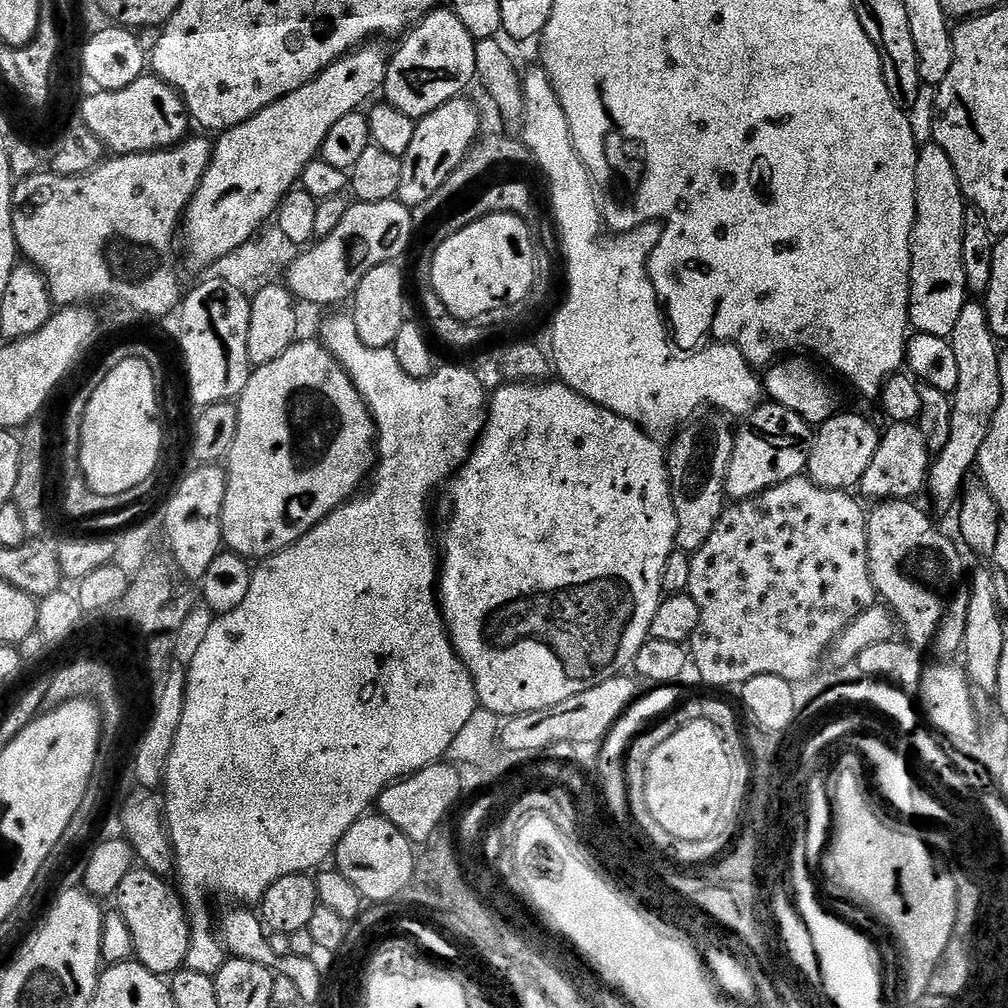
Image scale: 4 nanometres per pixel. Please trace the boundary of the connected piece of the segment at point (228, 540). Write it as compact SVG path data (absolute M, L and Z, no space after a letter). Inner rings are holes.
M315 339L304 340L294 343L282 358L274 358L274 362L266 362L266 366L255 369L249 375L246 386L241 390L238 397L238 434L234 434L234 446L230 446L226 457L226 475L228 485L226 486L226 498L222 506L222 534L223 543L227 551L235 552L238 556L245 558L267 558L274 553L288 548L298 538L302 538L314 526L318 526L328 517L335 508L341 508L348 503L353 496L361 491L360 483L369 479L374 465L378 460L378 433L376 422L372 419L372 411L369 410L364 396L354 386L354 382L348 376L348 371L333 358L331 352L324 347L323 343Z

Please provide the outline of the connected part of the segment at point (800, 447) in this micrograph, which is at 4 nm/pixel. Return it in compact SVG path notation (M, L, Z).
M764 402L743 417L739 424L734 432L736 441L724 487L725 493L733 501L749 500L767 488L793 480L807 469L814 428L793 410L773 402Z

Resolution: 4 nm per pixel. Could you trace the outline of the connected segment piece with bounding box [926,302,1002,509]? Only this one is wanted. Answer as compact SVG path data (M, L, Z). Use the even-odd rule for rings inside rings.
M969 302L962 306L962 314L958 314L958 322L954 325L950 339L954 359L958 362L958 386L950 396L950 438L931 461L926 492L932 495L938 507L955 509L969 479L968 471L976 468L982 442L986 442L986 434L990 434L994 414L998 414L998 406L1002 402L1002 348L990 330L988 315L980 302Z

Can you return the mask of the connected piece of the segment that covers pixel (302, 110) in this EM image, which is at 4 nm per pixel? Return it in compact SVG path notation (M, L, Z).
M368 42L357 47L341 60L335 60L310 82L294 90L294 94L286 94L286 98L266 106L266 110L254 114L246 122L219 133L212 150L210 166L194 198L189 202L182 221L182 240L188 243L188 256L194 263L212 266L217 260L251 241L275 217L284 193L297 187L308 163L319 157L322 142L326 142L326 134L330 134L331 128L340 119L346 118L346 114L363 109L363 104L375 92L377 95L383 89L390 56L376 44L379 43Z

